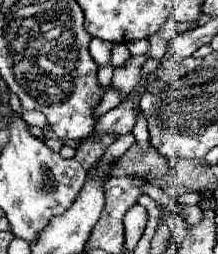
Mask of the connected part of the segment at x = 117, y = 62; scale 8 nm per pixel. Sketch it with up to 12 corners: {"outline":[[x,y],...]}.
{"outline":[[123,43],[115,45],[111,65],[123,67],[131,53]]}

